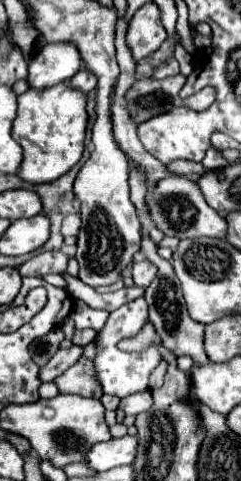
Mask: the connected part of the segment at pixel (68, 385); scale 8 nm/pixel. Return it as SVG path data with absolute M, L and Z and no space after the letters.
M97 338L85 346L83 356L77 360L75 366L71 366L65 374L61 374L55 382L59 386L61 394L77 394L77 396L91 396L101 398L103 388L99 380L95 378L95 360L97 354Z

